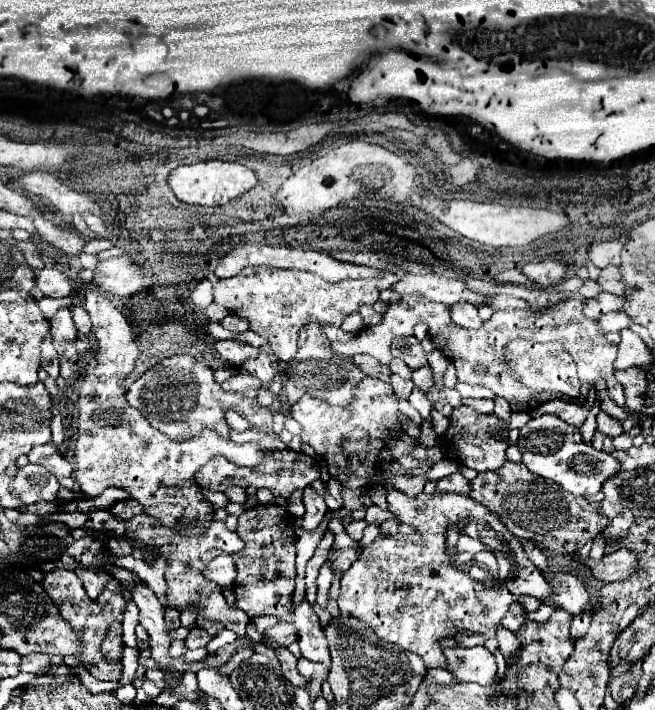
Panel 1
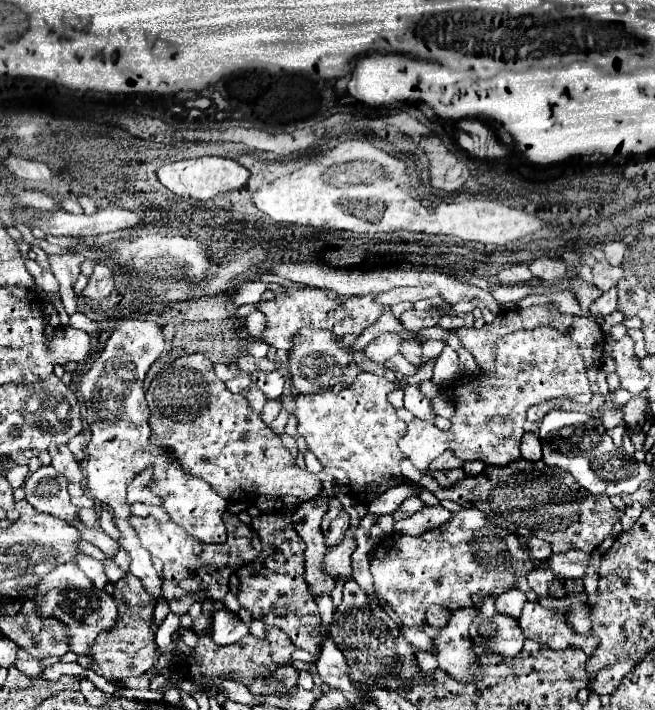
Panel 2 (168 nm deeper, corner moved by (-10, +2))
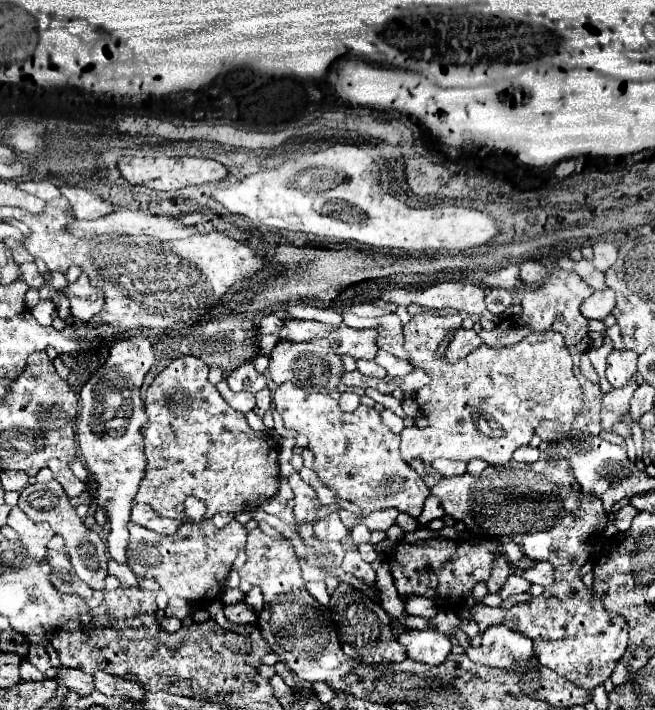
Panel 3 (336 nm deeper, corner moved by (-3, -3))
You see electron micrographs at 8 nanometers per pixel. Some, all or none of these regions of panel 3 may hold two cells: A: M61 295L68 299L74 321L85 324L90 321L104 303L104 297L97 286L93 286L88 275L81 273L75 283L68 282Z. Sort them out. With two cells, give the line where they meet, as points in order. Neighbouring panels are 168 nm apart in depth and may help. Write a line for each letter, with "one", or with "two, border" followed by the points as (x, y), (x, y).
A: one

